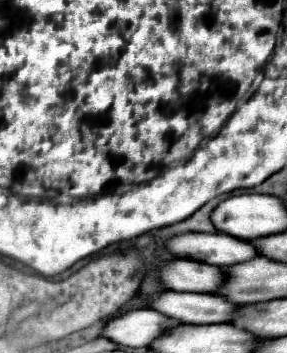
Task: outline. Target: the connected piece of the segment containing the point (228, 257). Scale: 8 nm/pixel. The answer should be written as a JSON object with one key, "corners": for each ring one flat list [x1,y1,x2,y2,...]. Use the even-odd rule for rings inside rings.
{"corners":[[185,233,167,241,167,249,175,257,193,261,217,261,211,265,229,267,251,261,257,257,257,249,243,239,235,239,225,233]]}

